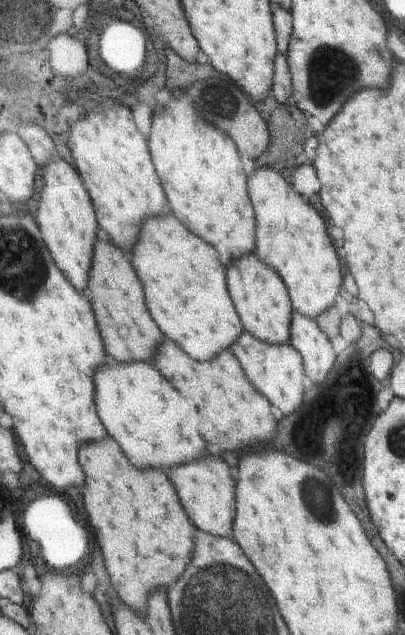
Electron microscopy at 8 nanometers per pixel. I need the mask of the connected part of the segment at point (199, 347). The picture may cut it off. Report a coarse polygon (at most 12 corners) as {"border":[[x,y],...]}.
{"border":[[171,210],[131,248],[149,313],[193,359],[244,327],[218,251]]}

